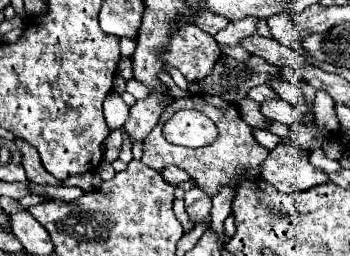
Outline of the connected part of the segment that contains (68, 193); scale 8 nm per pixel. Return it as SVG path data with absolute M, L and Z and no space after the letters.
M31 185L31 193L37 193L37 195L47 195L51 199L61 199L61 201L75 201L83 195L83 189L79 187L47 187L47 189L39 189L37 185Z

